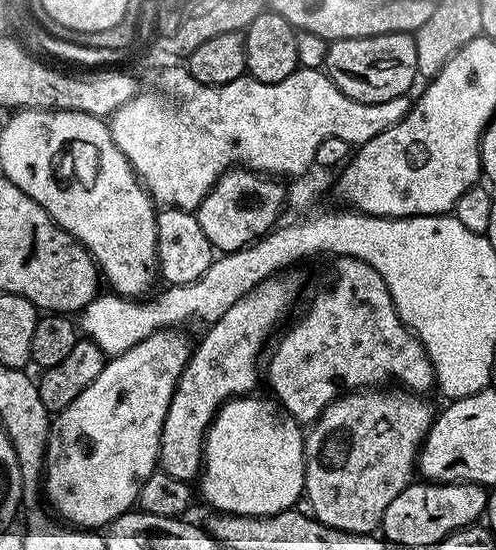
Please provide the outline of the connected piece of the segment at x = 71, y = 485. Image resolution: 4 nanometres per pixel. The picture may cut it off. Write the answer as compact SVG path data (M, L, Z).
M177 328L167 330L158 330L147 340L143 340L139 344L135 344L135 348L131 348L122 354L114 354L108 359L103 368L103 372L99 372L99 376L95 376L95 380L91 380L91 384L87 388L83 388L83 392L71 404L67 404L67 408L63 408L52 419L49 428L49 443L45 449L45 469L43 471L43 494L49 497L49 502L53 505L53 510L61 518L66 518L68 525L73 528L82 530L100 531L102 528L108 527L110 522L114 522L120 514L130 513L134 509L137 497L139 496L139 488L143 484L143 480L147 480L147 476L155 473L159 466L157 453L161 447L161 429L163 428L163 420L167 416L167 408L171 404L171 396L175 392L175 388L179 384L179 380L183 376L183 368L189 363L191 353L191 341L182 331Z

